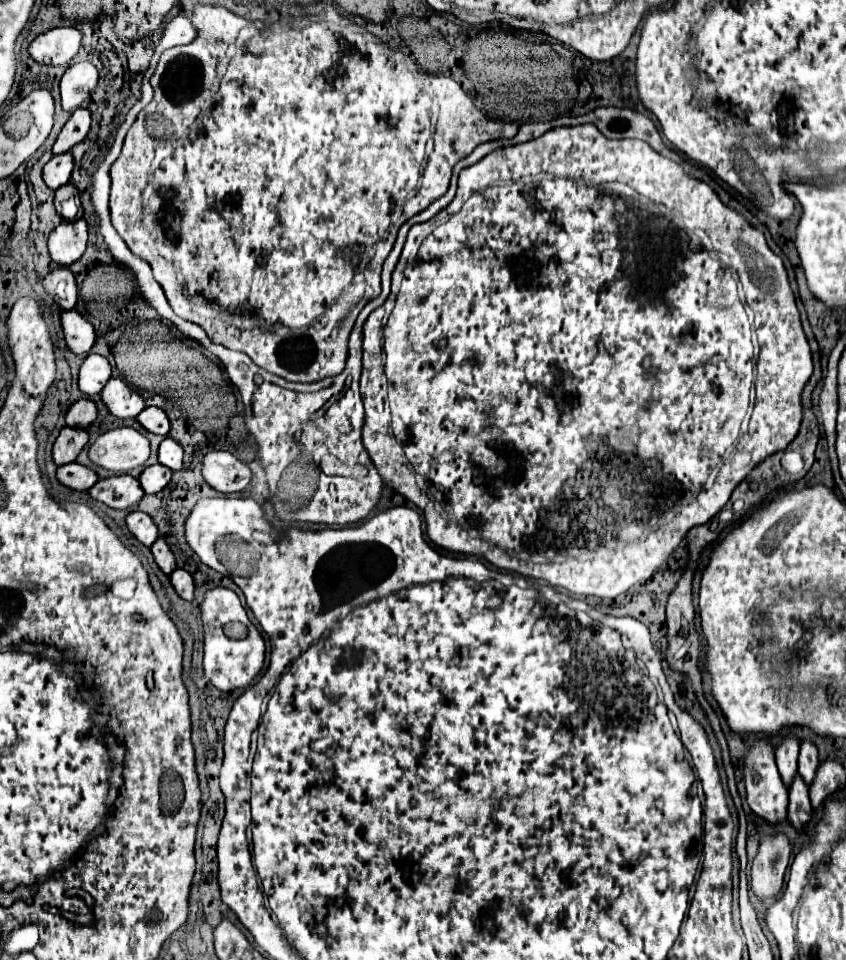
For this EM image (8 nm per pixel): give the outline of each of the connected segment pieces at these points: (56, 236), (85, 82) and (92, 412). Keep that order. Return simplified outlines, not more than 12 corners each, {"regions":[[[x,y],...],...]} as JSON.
{"regions":[[[66,220],[50,232],[56,264],[70,266],[84,254],[86,220]],[[90,62],[72,64],[60,80],[62,108],[74,112],[96,88]],[[92,400],[74,402],[66,414],[72,428],[88,428],[98,416]]]}

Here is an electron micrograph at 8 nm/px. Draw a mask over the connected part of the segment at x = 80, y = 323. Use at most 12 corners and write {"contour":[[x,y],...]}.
{"contour":[[78,310],[62,312],[66,344],[90,352],[94,326]]}

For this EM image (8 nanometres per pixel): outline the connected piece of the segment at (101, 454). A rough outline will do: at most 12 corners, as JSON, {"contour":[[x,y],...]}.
{"contour":[[116,428],[90,446],[90,460],[130,472],[150,458],[150,442]]}

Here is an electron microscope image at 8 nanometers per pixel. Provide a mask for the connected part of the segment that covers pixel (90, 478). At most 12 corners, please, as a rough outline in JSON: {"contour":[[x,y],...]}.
{"contour":[[90,466],[58,468],[58,480],[72,490],[90,490],[100,478]]}

